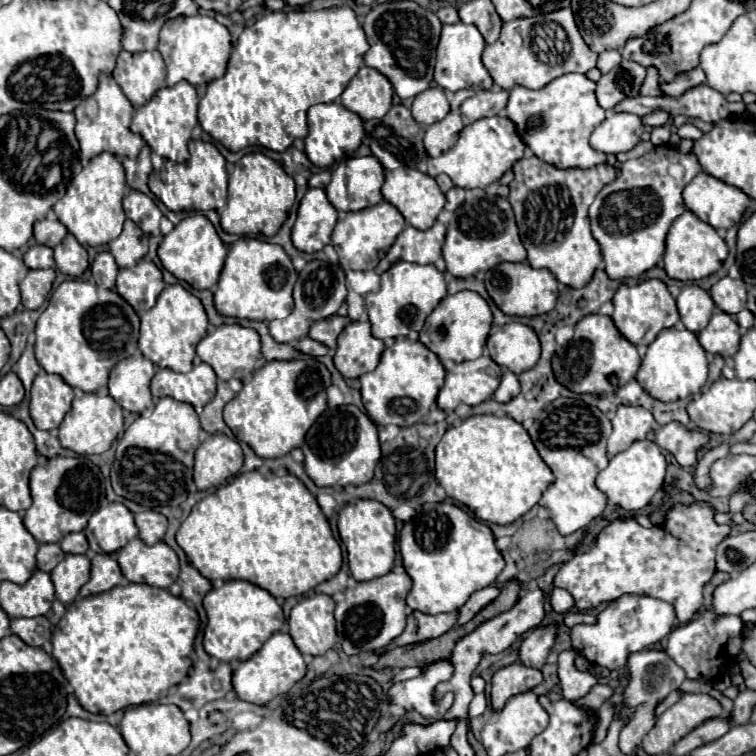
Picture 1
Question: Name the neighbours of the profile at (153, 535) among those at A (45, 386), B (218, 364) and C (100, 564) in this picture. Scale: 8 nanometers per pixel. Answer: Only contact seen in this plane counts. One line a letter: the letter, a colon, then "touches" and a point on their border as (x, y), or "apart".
A: apart
B: apart
C: apart

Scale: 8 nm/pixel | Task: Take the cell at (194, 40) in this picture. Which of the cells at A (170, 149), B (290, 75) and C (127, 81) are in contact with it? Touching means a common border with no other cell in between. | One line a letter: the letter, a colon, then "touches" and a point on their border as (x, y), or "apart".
A: touches (180, 81)
B: touches (226, 65)
C: touches (165, 64)

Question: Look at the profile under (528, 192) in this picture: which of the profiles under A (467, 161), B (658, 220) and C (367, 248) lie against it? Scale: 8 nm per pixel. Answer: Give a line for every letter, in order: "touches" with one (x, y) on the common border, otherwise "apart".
A: touches (517, 161)
B: touches (590, 223)
C: apart

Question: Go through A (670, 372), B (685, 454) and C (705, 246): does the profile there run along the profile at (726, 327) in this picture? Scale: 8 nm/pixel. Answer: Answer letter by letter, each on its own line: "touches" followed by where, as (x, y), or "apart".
A: touches (701, 345)
B: apart
C: apart

